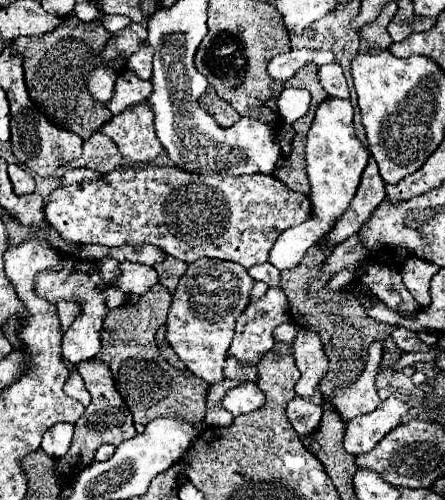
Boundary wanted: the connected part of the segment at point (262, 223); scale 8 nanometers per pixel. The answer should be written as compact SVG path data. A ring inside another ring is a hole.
M125 164L95 182L81 182L53 190L45 212L47 220L59 230L59 234L77 244L153 244L183 262L195 262L201 256L209 256L237 262L249 270L269 260L269 250L283 230L307 220L311 214L311 202L305 194L289 190L271 174L229 176L221 172L203 176L169 166Z

